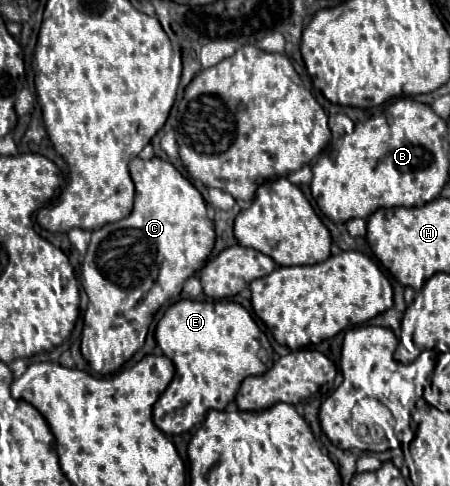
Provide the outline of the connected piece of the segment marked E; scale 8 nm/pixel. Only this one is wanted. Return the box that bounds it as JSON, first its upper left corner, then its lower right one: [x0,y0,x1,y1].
[153,301,273,435]

